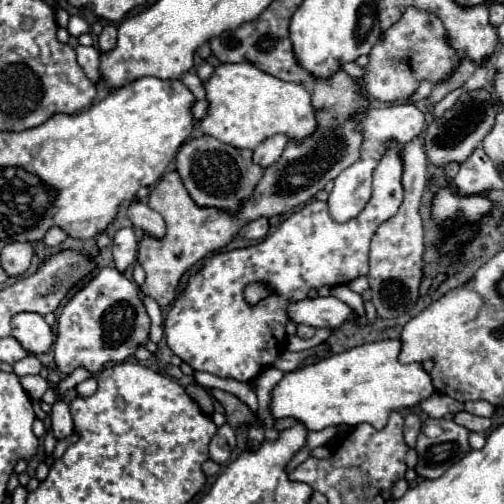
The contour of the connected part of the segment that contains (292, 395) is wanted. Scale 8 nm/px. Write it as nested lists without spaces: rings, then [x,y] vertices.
[[[381,340],[285,372],[271,390],[271,416],[275,420],[295,418],[311,432],[337,424],[357,426],[363,422],[373,424],[375,430],[383,430],[391,410],[411,408],[435,392],[429,374],[419,364],[399,364],[399,348],[399,340]]]

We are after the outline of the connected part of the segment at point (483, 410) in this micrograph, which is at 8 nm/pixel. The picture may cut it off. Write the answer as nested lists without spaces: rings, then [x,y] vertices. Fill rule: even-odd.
[[[485,400],[465,402],[465,410],[471,412],[471,414],[475,414],[475,416],[487,416],[487,418],[495,412],[495,408],[493,408],[489,402],[485,402]]]

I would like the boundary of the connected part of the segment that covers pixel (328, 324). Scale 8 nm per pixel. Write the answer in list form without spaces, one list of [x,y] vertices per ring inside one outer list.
[[[335,296],[327,298],[305,298],[289,306],[289,318],[297,324],[307,324],[313,328],[339,328],[353,320],[353,308]]]

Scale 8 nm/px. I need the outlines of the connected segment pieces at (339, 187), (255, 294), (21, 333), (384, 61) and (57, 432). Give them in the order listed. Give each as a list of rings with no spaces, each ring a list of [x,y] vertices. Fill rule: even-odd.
[[[359,160],[335,178],[327,200],[333,220],[347,222],[363,210],[365,202],[371,198],[371,174],[375,166],[377,160]]]
[[[251,284],[251,286],[247,286],[245,288],[245,300],[249,302],[249,304],[257,304],[261,298],[265,298],[265,288],[261,286],[261,284]]]
[[[33,312],[17,314],[11,320],[11,328],[13,328],[13,338],[17,338],[19,344],[29,354],[41,356],[53,344],[53,332],[51,332],[49,324],[43,320],[43,316],[39,316],[39,314],[33,314]]]
[[[409,8],[403,18],[381,36],[381,42],[373,46],[369,54],[369,66],[365,68],[363,76],[365,92],[381,102],[395,102],[409,98],[423,78],[437,82],[451,76],[459,62],[459,56],[457,52],[453,52],[453,48],[447,46],[445,38],[445,30],[437,16],[421,12],[417,8]]]
[[[57,400],[51,408],[51,422],[53,422],[53,436],[57,440],[69,438],[73,434],[73,420],[69,414],[69,406],[63,400]]]

